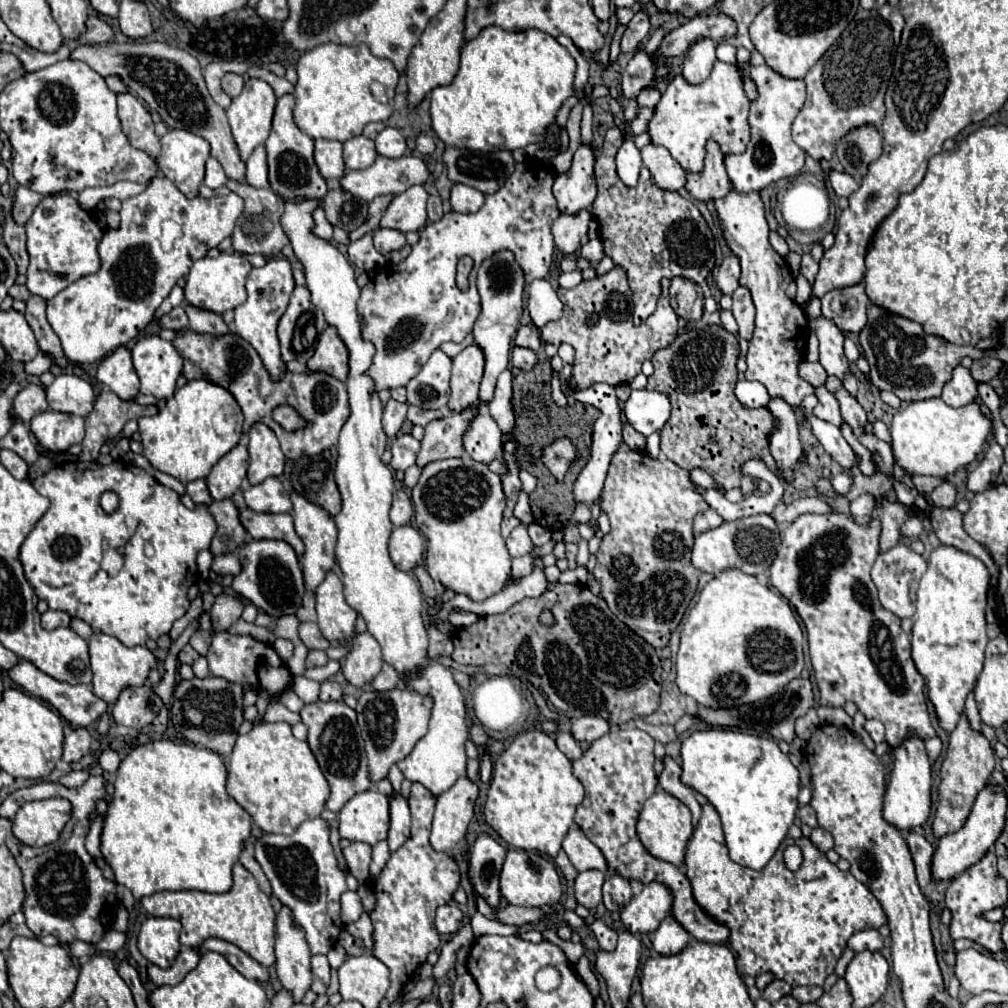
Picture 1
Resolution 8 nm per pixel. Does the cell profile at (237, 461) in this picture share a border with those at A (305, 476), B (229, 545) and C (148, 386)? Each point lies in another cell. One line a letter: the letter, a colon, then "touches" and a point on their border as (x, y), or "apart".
A: apart
B: touches (222, 499)
C: apart

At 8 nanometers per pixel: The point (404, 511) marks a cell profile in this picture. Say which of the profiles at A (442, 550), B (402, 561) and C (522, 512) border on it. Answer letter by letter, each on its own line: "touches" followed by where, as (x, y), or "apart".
A: touches (413, 505)
B: touches (404, 524)
C: apart

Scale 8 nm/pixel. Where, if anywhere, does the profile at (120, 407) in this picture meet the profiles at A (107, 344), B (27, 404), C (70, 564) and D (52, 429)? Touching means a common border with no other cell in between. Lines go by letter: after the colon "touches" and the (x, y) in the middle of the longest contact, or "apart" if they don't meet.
A: apart
B: apart
C: touches (88, 460)
D: touches (85, 430)

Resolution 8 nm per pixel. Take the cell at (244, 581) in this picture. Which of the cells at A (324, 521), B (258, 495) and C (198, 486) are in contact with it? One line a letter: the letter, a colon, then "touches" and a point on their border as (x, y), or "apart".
A: touches (302, 573)
B: apart
C: apart

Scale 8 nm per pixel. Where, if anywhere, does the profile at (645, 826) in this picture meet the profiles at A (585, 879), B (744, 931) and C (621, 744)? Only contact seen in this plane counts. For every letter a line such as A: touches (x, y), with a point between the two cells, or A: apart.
A: apart
B: touches (686, 846)
C: touches (642, 843)

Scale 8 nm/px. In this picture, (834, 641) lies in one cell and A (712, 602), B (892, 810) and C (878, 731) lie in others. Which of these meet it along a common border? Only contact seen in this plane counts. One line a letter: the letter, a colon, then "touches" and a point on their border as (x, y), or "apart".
A: touches (794, 612)
B: touches (907, 737)
C: touches (882, 725)

